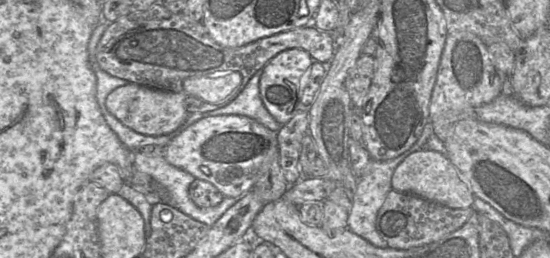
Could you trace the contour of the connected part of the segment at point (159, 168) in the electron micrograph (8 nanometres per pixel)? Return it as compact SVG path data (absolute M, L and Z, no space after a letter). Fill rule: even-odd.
M134 151L134 175L131 177L131 183L129 183L132 187L141 192L152 205L160 202L167 203L191 218L212 226L226 210L236 203L238 198L224 197L216 206L208 208L198 207L189 197L189 186L194 180L194 176L171 165L162 155L150 155ZM157 187L166 192L167 200L162 199L162 195L156 189Z

